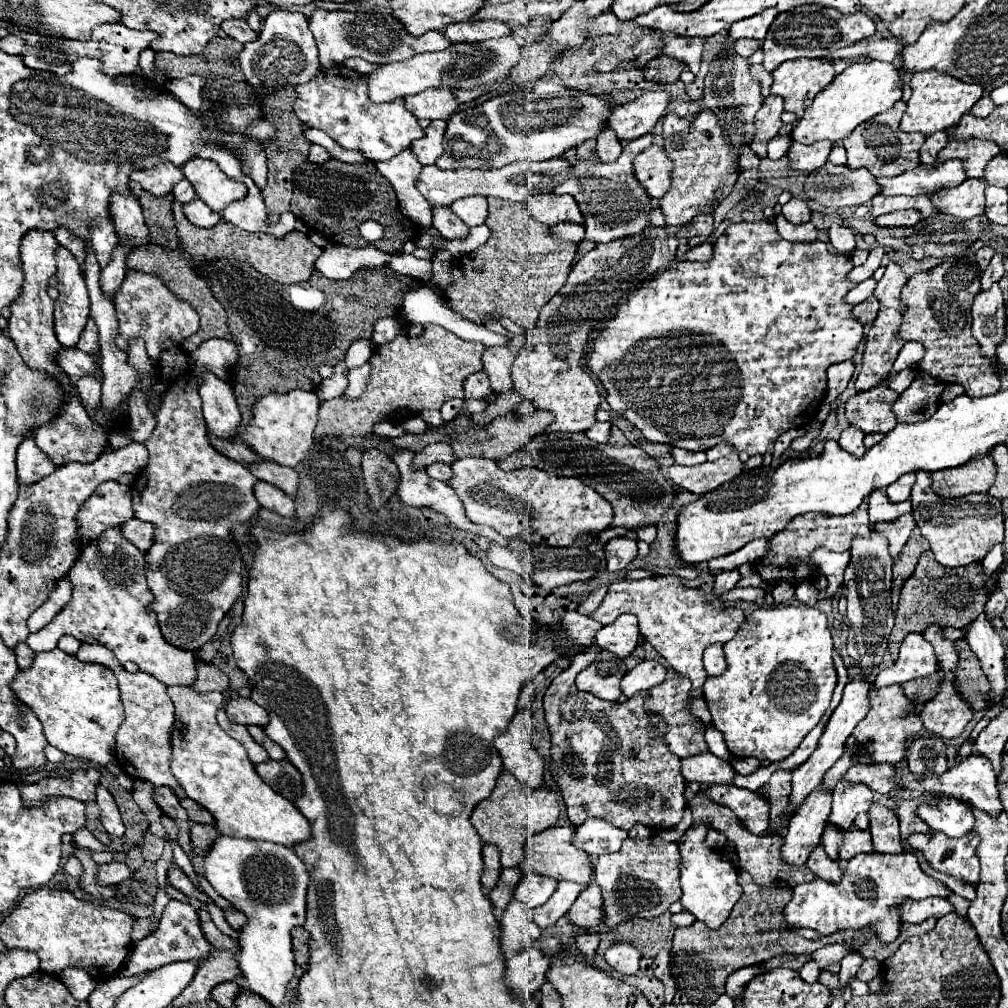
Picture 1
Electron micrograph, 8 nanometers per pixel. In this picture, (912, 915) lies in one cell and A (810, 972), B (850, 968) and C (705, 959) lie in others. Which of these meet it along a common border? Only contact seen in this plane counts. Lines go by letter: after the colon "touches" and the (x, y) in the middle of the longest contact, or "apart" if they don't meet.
A: apart
B: apart
C: touches (922, 921)

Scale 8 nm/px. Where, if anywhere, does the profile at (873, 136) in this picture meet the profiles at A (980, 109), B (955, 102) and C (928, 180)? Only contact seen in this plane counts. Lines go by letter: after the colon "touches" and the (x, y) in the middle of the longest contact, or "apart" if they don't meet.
A: apart
B: touches (904, 130)
C: touches (898, 174)

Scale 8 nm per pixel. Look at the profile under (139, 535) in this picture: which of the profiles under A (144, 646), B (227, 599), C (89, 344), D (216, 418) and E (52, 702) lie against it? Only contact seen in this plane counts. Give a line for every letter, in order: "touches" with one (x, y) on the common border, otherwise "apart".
A: touches (130, 542)
B: touches (152, 526)
C: apart
D: apart
E: apart

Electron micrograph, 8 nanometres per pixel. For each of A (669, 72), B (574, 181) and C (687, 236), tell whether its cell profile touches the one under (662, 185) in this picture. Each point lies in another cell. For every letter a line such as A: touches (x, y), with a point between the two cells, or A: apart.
A: apart
B: touches (637, 178)
C: apart

